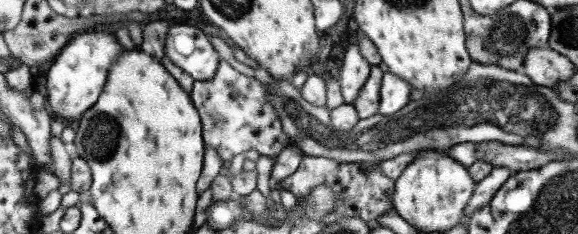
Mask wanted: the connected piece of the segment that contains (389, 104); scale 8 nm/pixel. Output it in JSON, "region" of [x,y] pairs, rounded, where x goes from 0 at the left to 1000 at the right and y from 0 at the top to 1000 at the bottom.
{"region":[[[675,308],[661,316],[656,368],[654,483],[676,491],[709,432],[709,363]]]}

